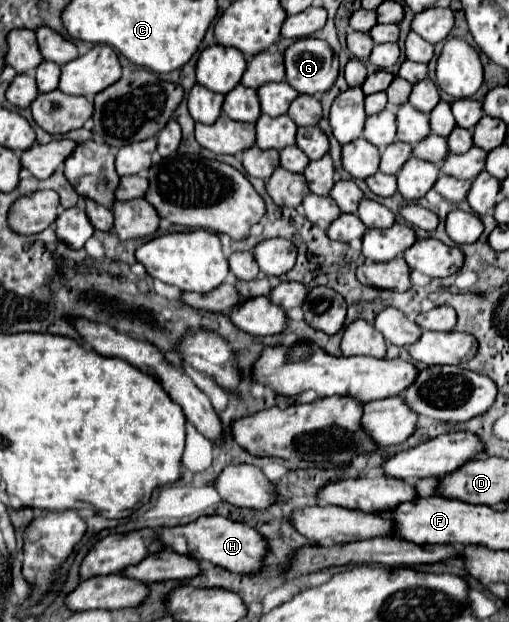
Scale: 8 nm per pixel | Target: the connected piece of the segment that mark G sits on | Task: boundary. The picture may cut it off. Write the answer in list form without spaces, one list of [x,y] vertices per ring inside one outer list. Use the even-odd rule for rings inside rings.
[[[300,38],[284,52],[286,82],[298,90],[298,94],[328,92],[338,74],[340,64],[332,48],[318,38]]]

